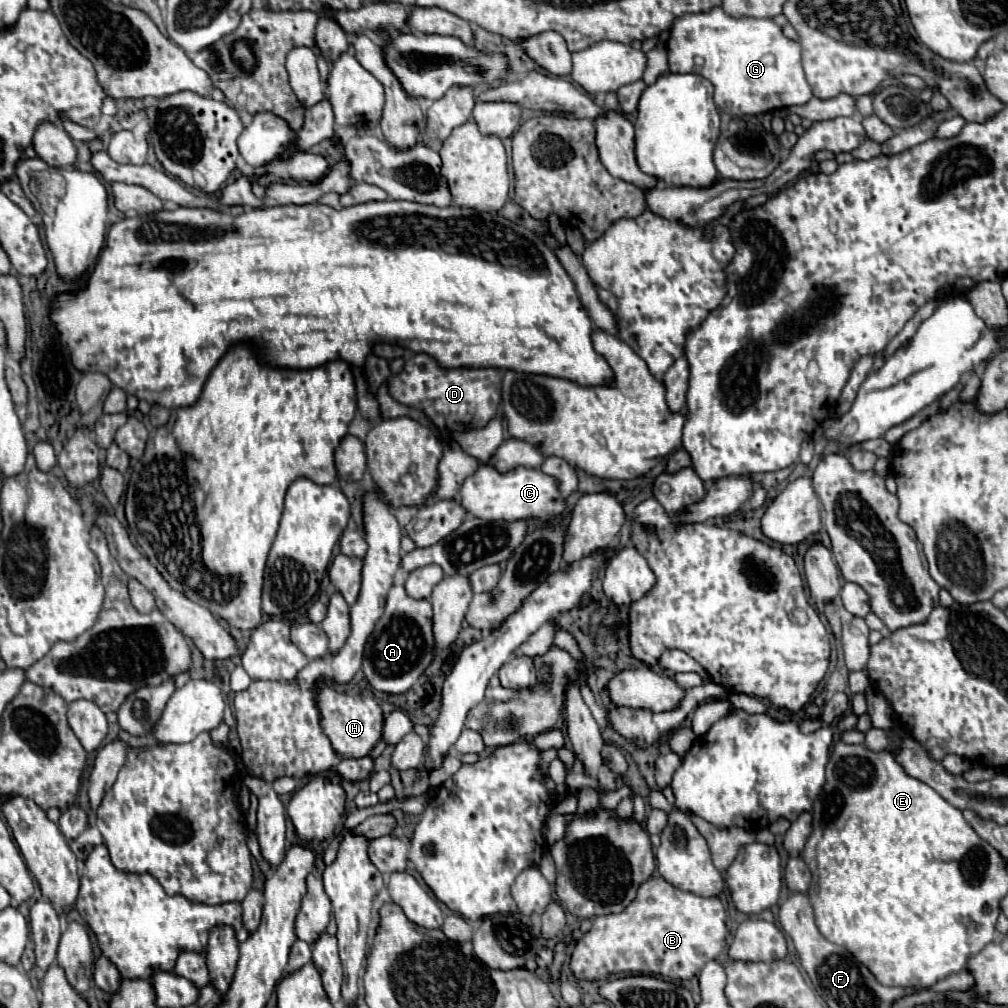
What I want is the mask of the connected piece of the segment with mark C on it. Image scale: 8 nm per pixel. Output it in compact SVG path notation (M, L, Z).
M481 466L473 476L469 476L461 488L461 506L467 514L483 520L529 520L529 518L555 518L565 510L565 500L557 490L557 480L543 474L541 470L527 470L517 466L513 472L499 474L491 466Z

